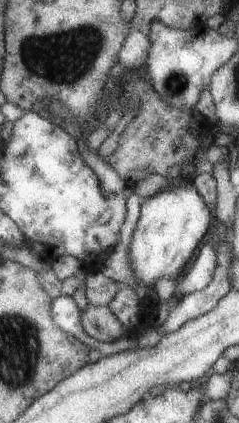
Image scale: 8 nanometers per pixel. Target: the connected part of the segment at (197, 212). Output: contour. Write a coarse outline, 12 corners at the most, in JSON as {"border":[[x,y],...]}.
{"border":[[193,182],[146,198],[128,253],[139,284],[176,280],[212,209]]}

